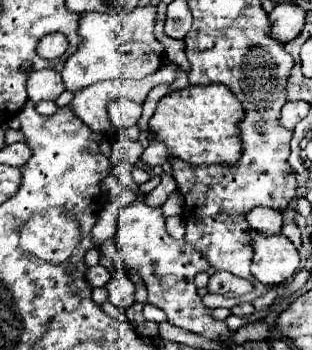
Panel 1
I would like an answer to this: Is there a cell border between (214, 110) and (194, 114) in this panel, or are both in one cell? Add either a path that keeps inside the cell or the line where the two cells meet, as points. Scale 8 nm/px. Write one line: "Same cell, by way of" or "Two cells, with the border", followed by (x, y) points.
Same cell, by way of (204, 109)

